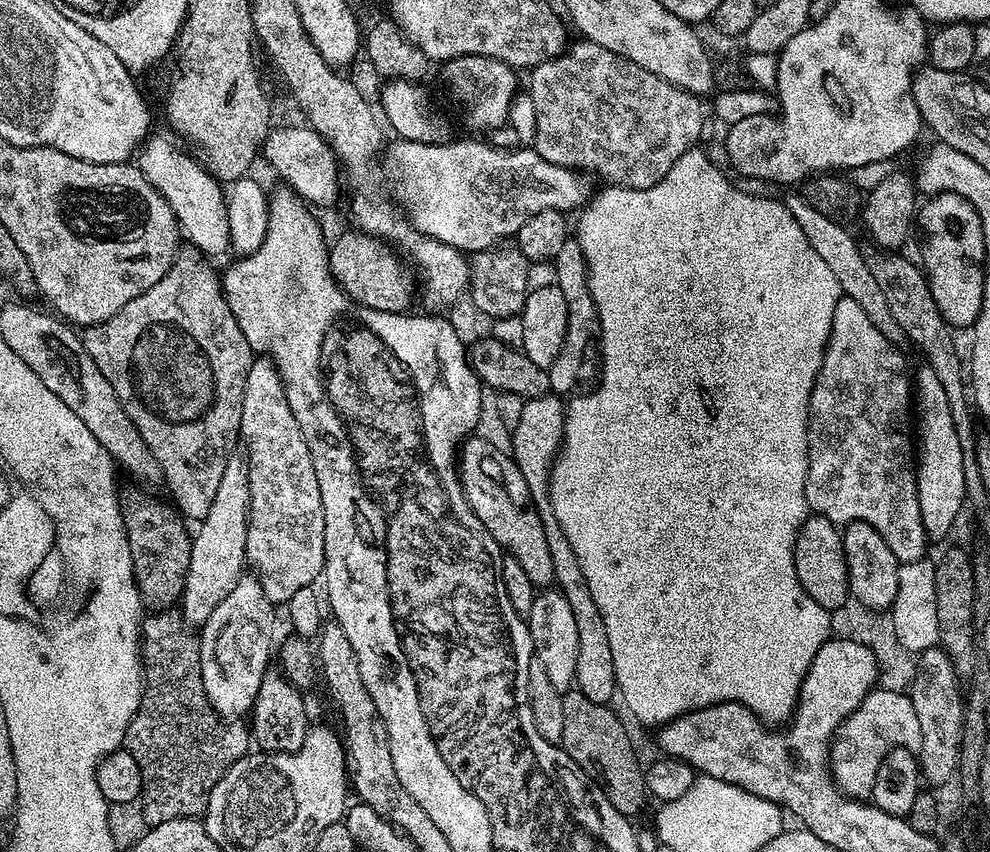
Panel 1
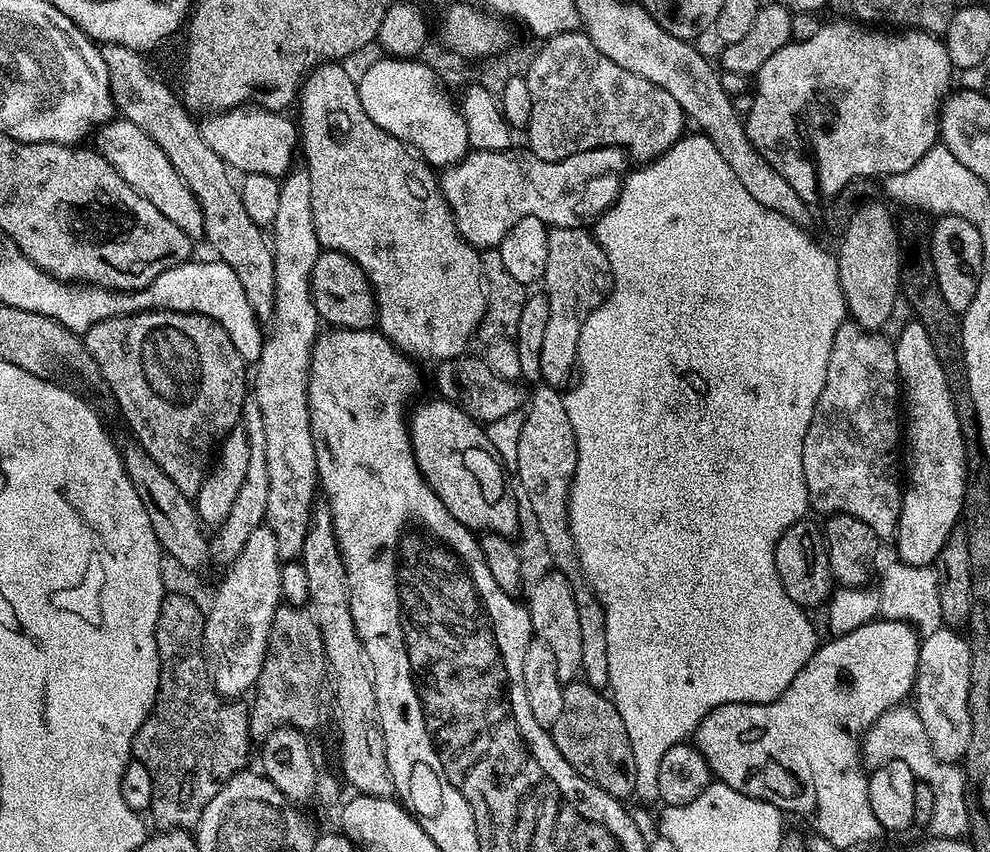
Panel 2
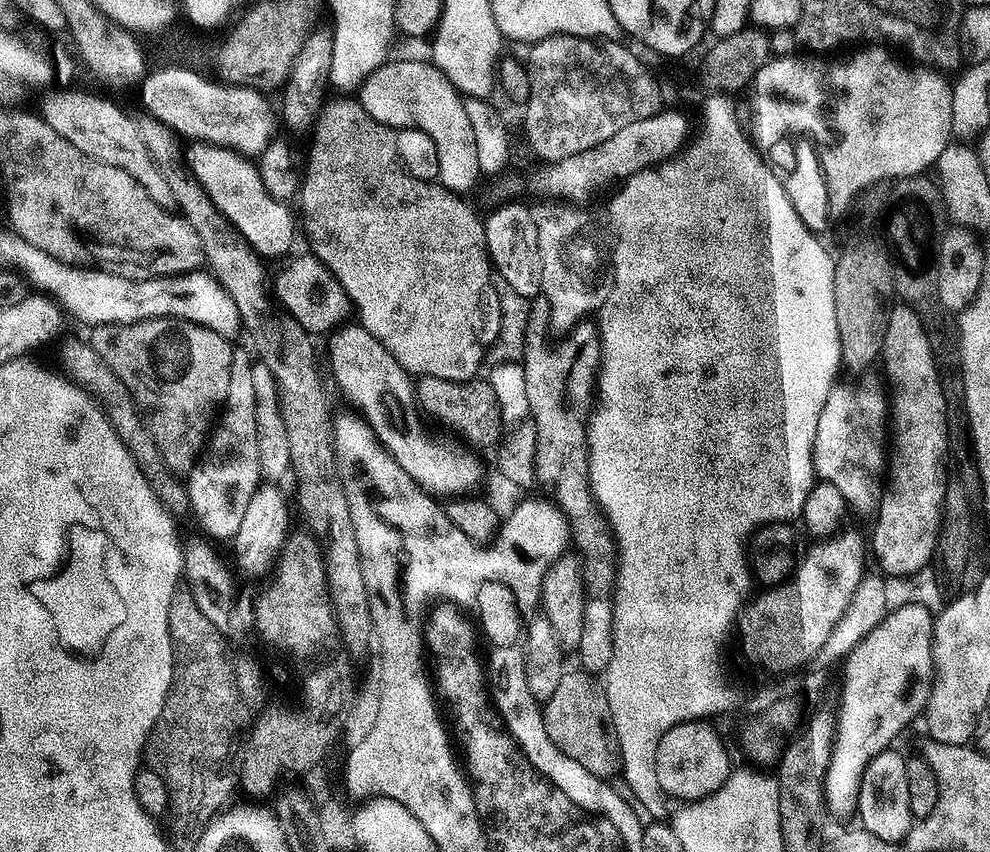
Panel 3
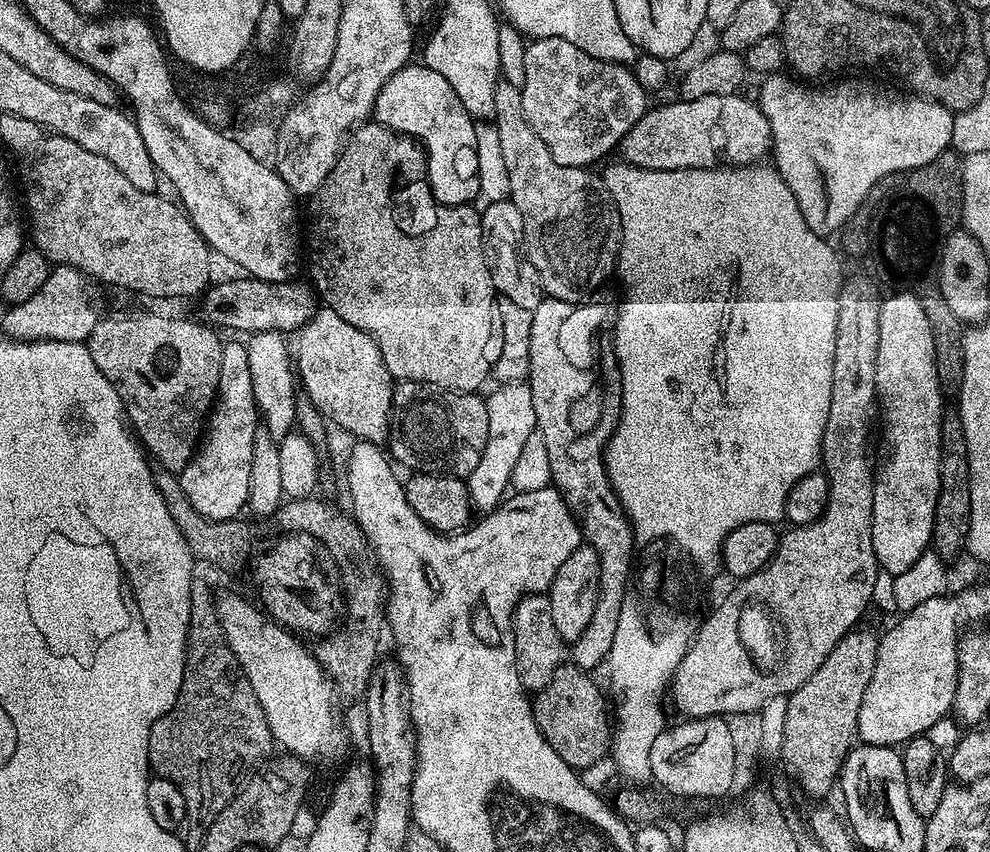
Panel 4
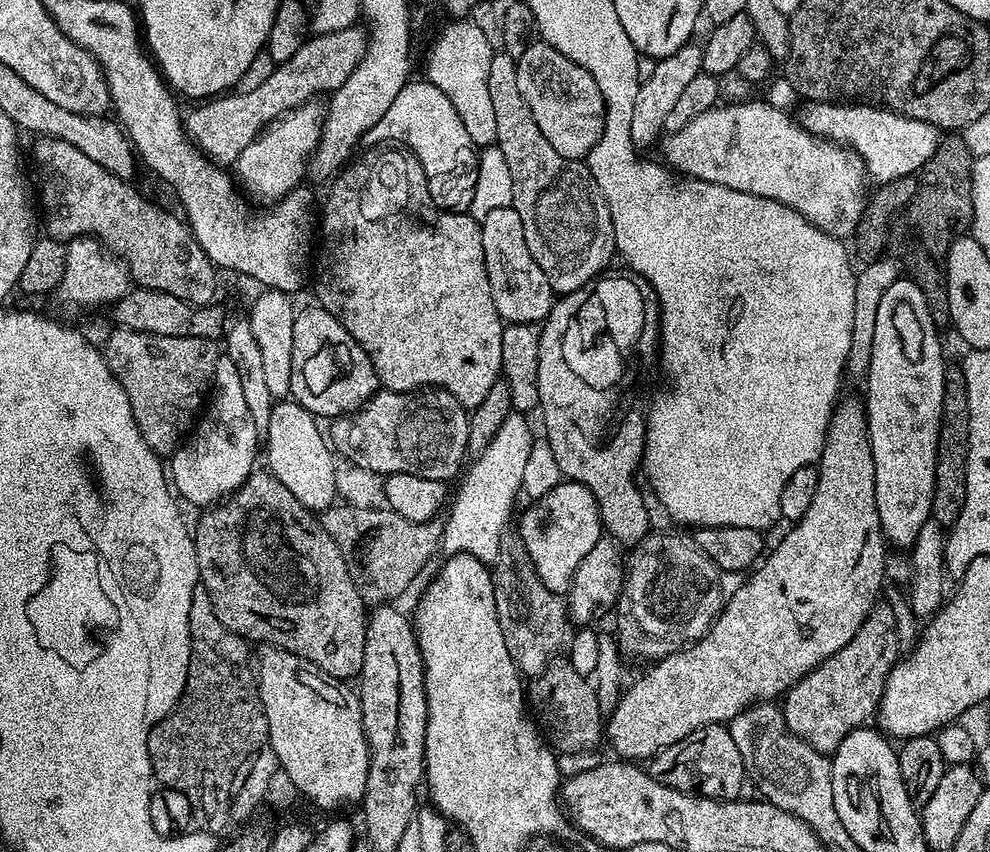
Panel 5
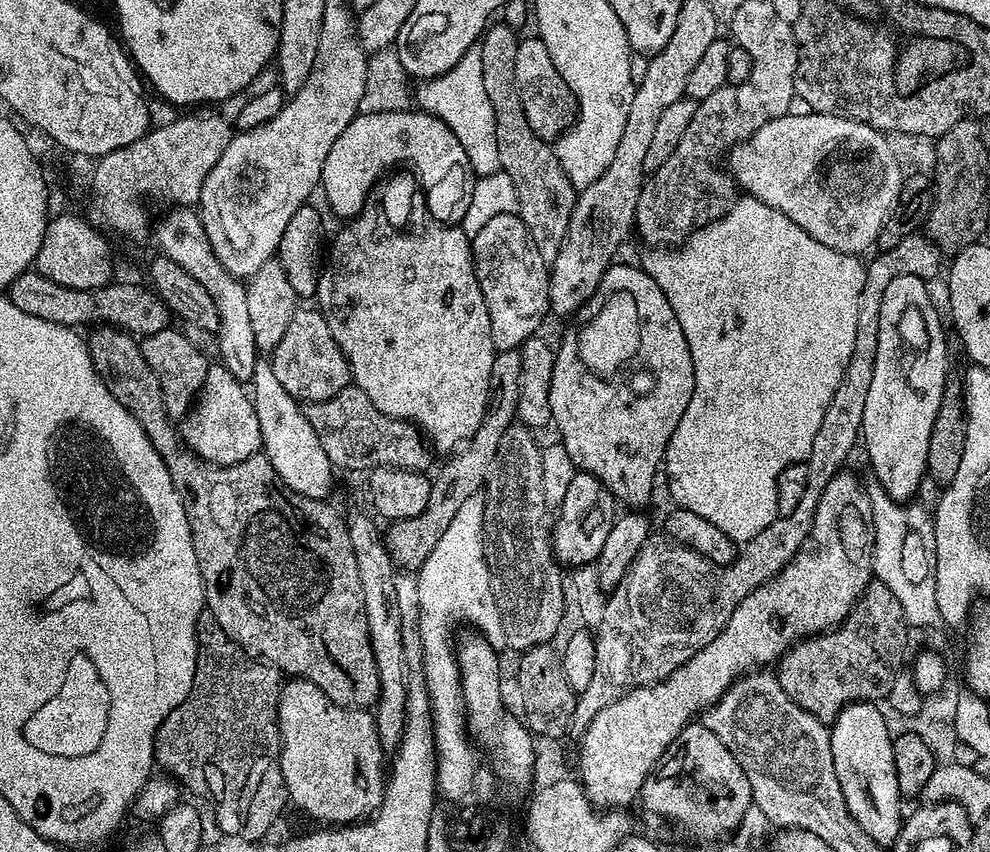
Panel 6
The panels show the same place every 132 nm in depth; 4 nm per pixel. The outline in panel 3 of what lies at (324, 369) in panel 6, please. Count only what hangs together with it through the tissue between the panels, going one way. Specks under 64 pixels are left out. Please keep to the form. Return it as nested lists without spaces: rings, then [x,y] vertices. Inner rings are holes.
[[[356,322],[335,329],[327,340],[337,386],[412,481],[436,498],[464,498],[475,493],[472,491],[484,480],[484,464],[476,457],[479,455],[467,443],[448,436],[436,436],[432,444],[420,444],[416,435],[420,432],[421,413],[413,407],[416,404],[413,377],[394,362],[386,346]]]

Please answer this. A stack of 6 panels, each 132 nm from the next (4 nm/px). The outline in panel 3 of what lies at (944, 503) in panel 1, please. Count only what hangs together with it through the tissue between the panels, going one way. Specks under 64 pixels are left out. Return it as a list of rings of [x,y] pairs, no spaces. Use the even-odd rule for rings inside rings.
[[[896,306],[889,312],[883,364],[890,389],[890,455],[886,460],[884,497],[874,516],[876,525],[872,528],[872,540],[870,536],[870,552],[876,555],[879,571],[885,577],[914,575],[916,571],[929,567],[936,555],[936,539],[940,537],[940,520],[944,517],[944,495],[948,493],[946,481],[949,477],[944,469],[944,455],[947,457],[950,452],[948,407],[942,394],[940,371],[936,369],[926,330],[914,310]]]

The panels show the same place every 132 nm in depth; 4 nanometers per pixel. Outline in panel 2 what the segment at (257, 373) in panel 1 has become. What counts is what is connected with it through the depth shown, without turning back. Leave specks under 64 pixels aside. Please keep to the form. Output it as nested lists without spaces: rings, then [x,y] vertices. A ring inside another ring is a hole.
[[[296,166],[291,169],[280,180],[280,193],[278,194],[278,214],[274,214],[274,222],[270,225],[270,243],[272,245],[272,257],[274,258],[274,298],[276,305],[274,306],[274,314],[270,321],[272,333],[267,333],[266,339],[260,345],[260,359],[255,361],[256,368],[256,408],[260,411],[258,422],[262,426],[262,430],[266,434],[266,474],[270,480],[270,494],[266,497],[266,514],[264,519],[266,527],[274,534],[276,546],[281,561],[295,561],[300,555],[304,539],[306,538],[306,530],[308,524],[312,520],[312,509],[314,501],[318,496],[318,477],[316,475],[316,455],[314,454],[314,442],[312,440],[312,431],[310,430],[310,414],[308,413],[308,378],[312,367],[312,347],[316,345],[316,337],[322,328],[322,321],[316,314],[316,307],[312,301],[312,271],[314,270],[314,262],[318,262],[322,251],[318,242],[318,234],[314,234],[314,210],[310,210],[310,174],[307,167]]]

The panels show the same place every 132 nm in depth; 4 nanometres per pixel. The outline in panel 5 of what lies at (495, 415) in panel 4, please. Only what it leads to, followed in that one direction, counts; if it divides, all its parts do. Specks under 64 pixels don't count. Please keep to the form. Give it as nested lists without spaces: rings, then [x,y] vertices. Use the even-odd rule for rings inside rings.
[[[509,413],[488,444],[477,453],[474,464],[465,471],[448,510],[450,518],[445,521],[441,549],[447,555],[466,553],[485,562],[497,558],[502,542],[496,539],[496,531],[502,536],[507,531],[513,500],[521,491],[523,467],[532,449],[534,433],[526,420],[523,413]]]

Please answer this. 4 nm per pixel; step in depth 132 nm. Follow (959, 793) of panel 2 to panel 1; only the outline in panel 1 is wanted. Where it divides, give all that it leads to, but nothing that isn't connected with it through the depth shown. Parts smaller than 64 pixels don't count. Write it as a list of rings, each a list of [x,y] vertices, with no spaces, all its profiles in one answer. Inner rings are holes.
[[[877,687],[856,707],[854,714],[845,718],[832,737],[828,766],[841,792],[851,799],[864,802],[871,797],[876,771],[889,750],[905,748],[919,753],[921,746],[922,726],[918,726],[918,714],[912,705],[911,695]]]

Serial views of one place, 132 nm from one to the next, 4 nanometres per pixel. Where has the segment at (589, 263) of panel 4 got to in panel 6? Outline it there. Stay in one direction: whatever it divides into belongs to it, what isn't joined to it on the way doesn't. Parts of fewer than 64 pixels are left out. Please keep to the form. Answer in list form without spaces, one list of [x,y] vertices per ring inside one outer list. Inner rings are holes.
[[[503,22],[496,23],[485,31],[478,47],[482,50],[482,82],[486,86],[486,98],[490,98],[490,106],[494,106],[500,171],[508,174],[514,182],[516,211],[522,222],[526,222],[534,238],[534,246],[538,246],[538,254],[542,254],[545,262],[551,262],[558,258],[558,250],[568,233],[578,189],[558,162],[555,147],[549,141],[538,138],[538,134],[530,130],[530,122],[526,122],[514,74],[514,58],[518,54],[521,37],[517,29]]]

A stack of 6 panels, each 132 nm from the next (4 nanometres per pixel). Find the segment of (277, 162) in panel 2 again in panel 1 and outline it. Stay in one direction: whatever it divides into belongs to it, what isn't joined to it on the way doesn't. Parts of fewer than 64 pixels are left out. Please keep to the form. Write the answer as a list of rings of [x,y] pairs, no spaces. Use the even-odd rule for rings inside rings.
[[[301,126],[269,131],[262,144],[262,156],[268,159],[269,166],[284,179],[281,181],[299,193],[309,205],[321,204],[328,208],[335,202],[340,192],[340,172],[336,169],[338,159],[332,147],[314,129]]]

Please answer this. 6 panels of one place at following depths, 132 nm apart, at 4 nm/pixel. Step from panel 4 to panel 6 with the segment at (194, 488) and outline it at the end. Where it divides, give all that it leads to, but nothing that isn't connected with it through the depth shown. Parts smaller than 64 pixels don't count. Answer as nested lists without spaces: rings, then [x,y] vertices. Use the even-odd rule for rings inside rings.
[[[219,362],[209,363],[200,394],[183,417],[178,431],[185,449],[205,464],[223,466],[242,462],[261,451],[259,420],[249,389]]]

